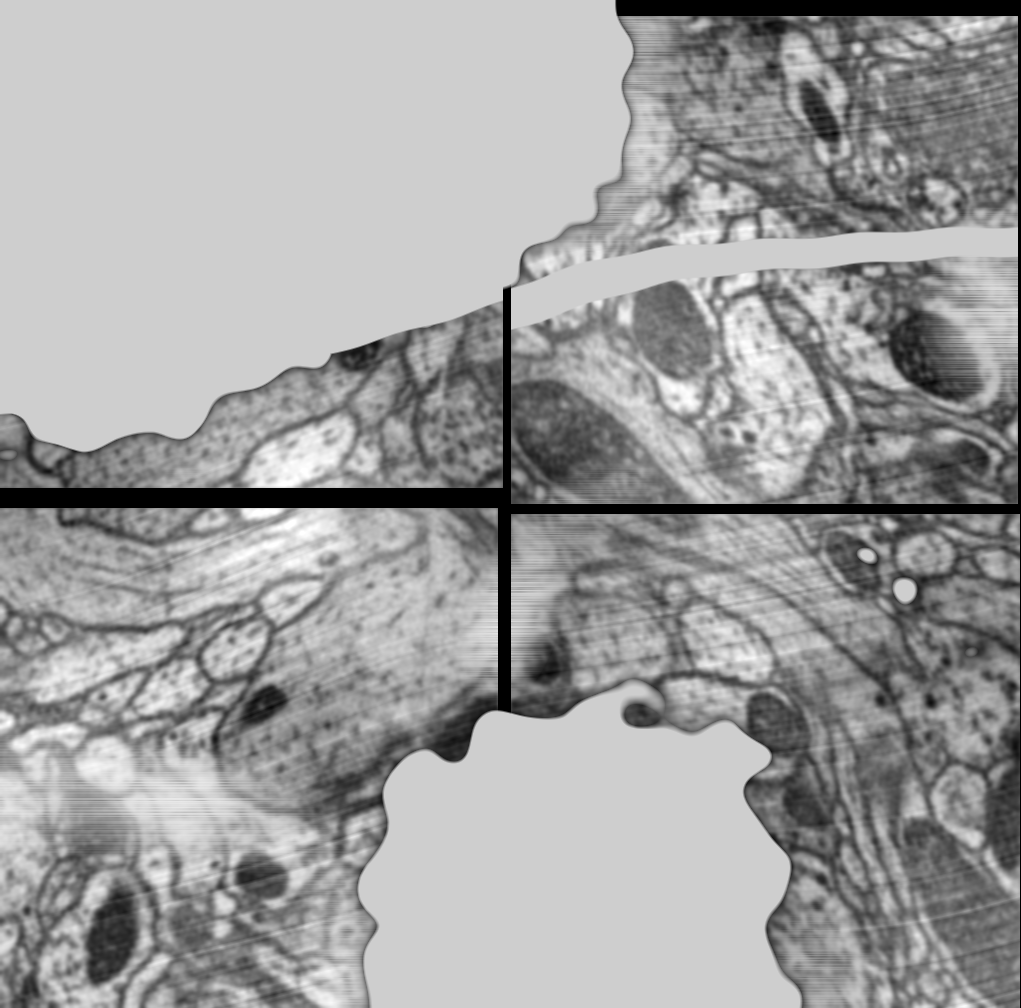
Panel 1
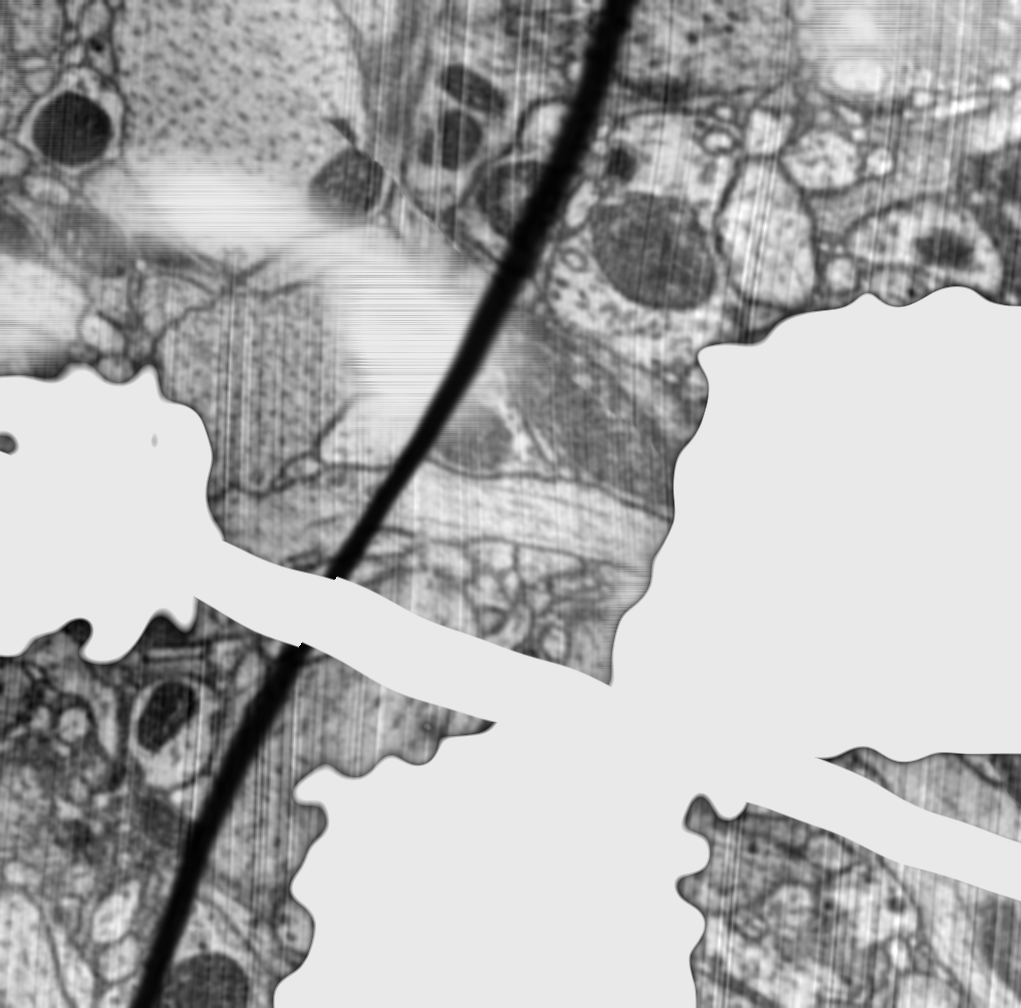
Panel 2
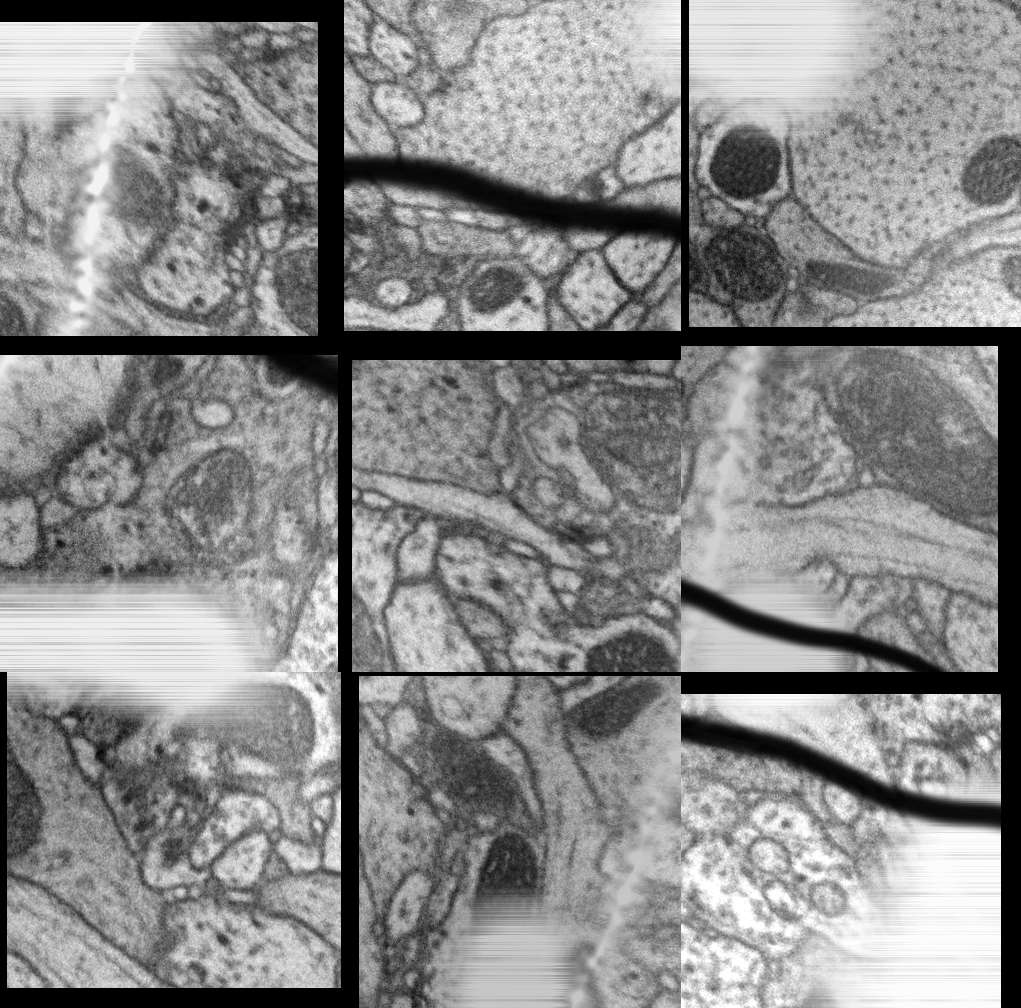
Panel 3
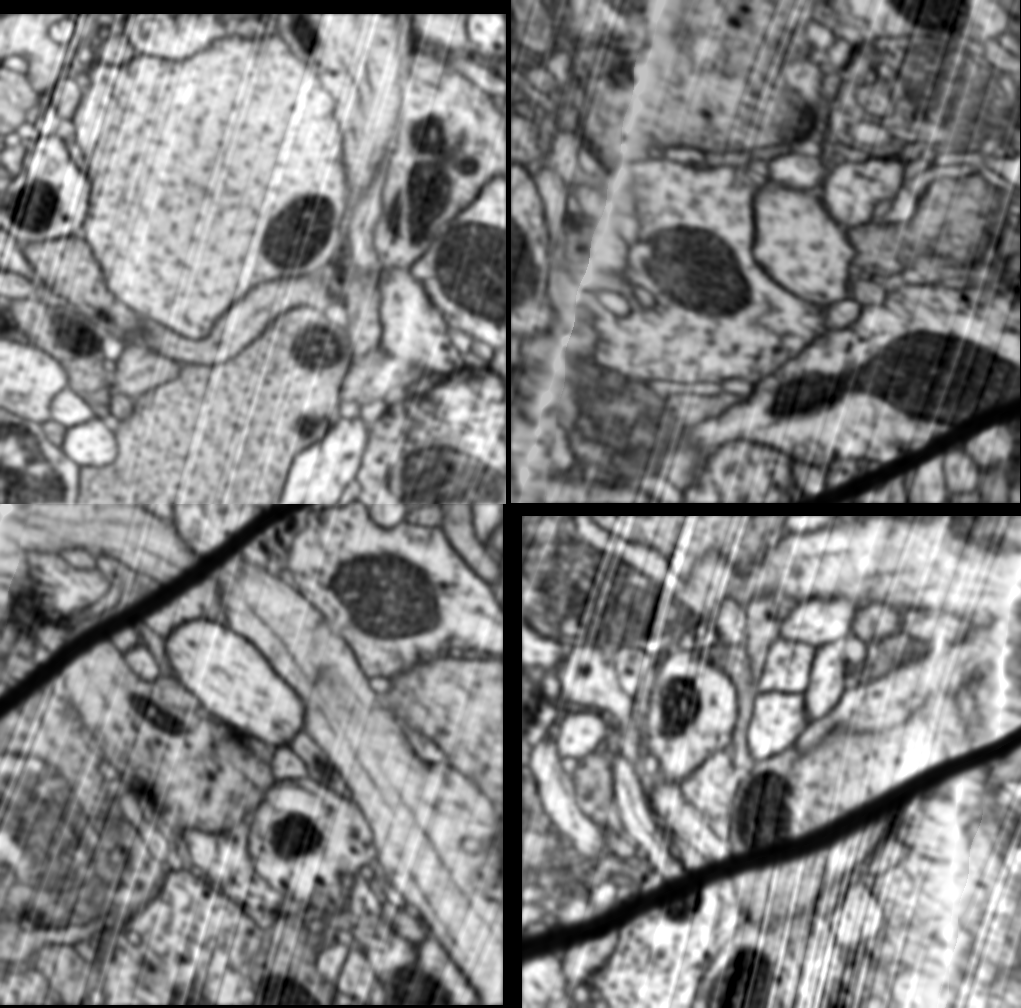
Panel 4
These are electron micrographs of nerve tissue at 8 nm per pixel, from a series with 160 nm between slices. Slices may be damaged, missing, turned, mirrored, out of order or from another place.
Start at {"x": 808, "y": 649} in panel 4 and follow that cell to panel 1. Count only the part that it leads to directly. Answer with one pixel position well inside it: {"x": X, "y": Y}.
{"x": 236, "y": 651}

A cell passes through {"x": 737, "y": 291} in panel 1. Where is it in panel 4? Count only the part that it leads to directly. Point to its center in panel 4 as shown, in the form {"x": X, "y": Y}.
{"x": 799, "y": 171}

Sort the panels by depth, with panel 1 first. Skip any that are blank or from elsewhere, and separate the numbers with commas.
1, 3, 2, 4

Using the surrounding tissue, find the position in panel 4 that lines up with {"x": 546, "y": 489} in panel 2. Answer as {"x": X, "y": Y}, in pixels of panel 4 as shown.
{"x": 553, "y": 481}

